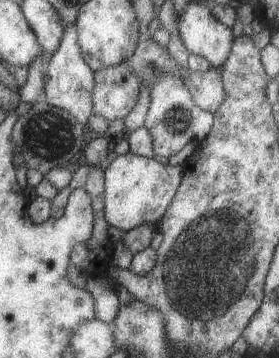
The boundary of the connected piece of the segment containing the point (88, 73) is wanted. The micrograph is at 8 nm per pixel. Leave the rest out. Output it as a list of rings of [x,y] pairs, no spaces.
[[[69,24],[64,28],[64,38],[59,50],[51,56],[46,70],[46,98],[53,107],[68,110],[83,124],[88,124],[94,110],[94,92],[96,84],[96,71],[89,66],[83,56],[79,44],[79,30],[77,24]]]

